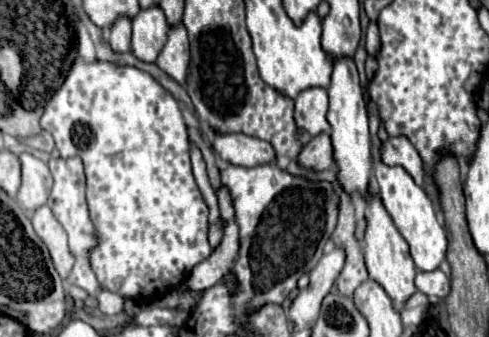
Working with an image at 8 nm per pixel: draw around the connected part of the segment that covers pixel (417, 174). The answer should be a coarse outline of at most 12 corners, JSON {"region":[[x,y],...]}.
{"region":[[388,137],[380,145],[386,165],[402,165],[424,185],[424,163],[404,137]]}

